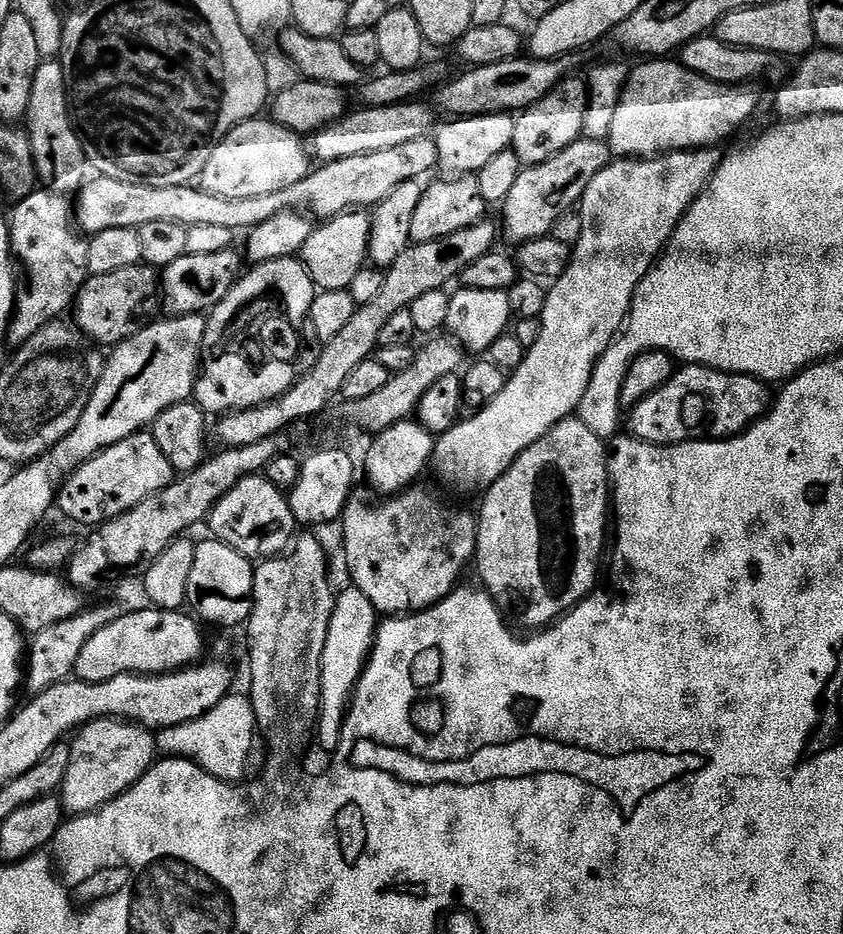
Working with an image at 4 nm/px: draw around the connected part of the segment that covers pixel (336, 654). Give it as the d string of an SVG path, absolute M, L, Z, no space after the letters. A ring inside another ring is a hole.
M348 586L344 593L336 596L336 608L330 618L330 630L326 634L328 647L322 654L320 663L320 718L318 721L318 740L324 743L325 753L335 752L340 741L340 730L344 724L344 714L348 710L352 693L364 672L364 666L376 639L378 613L370 598L362 590Z

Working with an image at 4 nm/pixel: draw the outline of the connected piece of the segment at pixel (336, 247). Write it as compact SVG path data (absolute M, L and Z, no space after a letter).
M353 210L342 216L323 221L310 234L302 253L302 259L310 278L322 292L347 290L354 282L354 274L366 266L371 219L363 211Z

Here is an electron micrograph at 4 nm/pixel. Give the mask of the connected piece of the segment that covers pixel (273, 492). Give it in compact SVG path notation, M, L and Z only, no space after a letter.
M253 474L244 476L217 501L208 513L206 528L212 531L209 533L215 539L238 550L238 554L253 562L263 562L281 555L291 545L298 525L292 516L287 495L275 488L267 475Z

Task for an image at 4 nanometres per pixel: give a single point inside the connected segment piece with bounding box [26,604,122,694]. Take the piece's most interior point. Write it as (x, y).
(53, 655)

